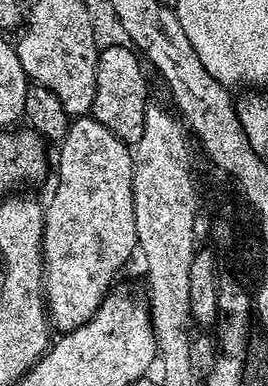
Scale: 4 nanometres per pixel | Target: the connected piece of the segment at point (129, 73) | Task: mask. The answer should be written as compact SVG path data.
M111 46L97 53L97 73L95 74L95 102L91 113L111 134L126 142L135 142L143 134L145 108L151 103L149 84L141 69L143 60L132 47Z

